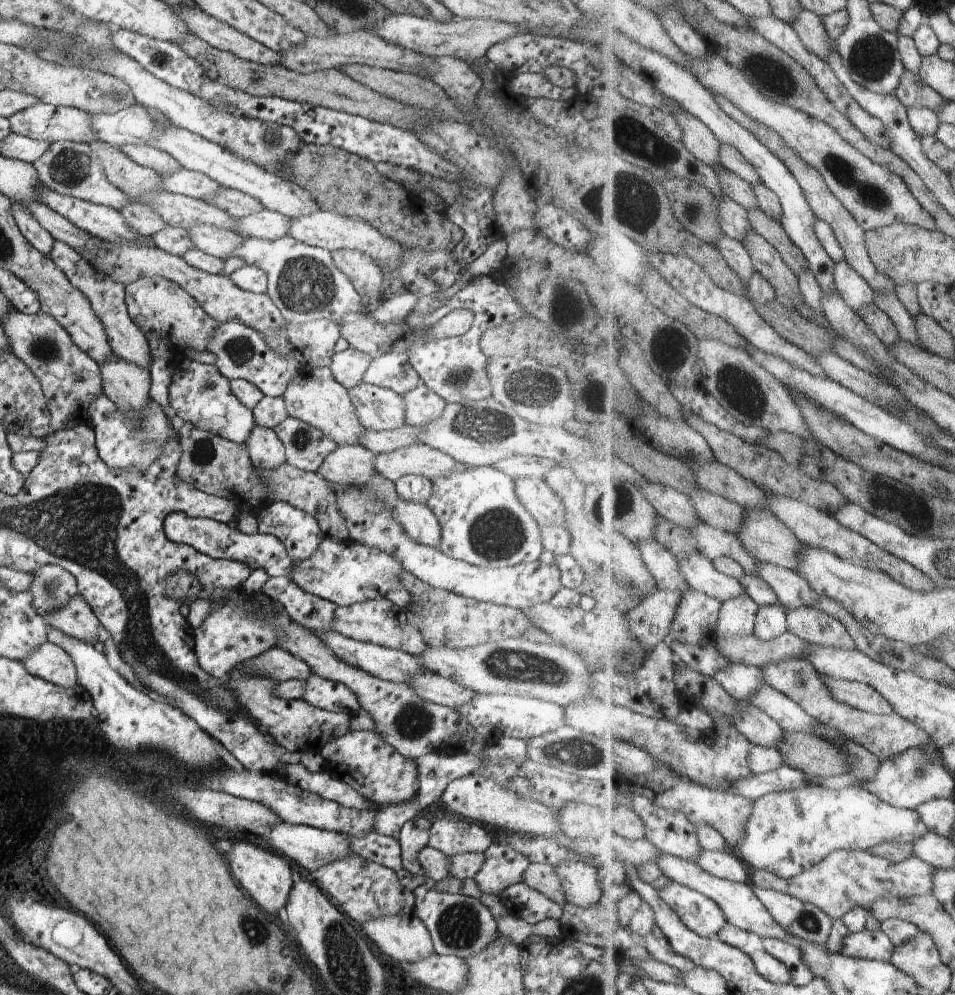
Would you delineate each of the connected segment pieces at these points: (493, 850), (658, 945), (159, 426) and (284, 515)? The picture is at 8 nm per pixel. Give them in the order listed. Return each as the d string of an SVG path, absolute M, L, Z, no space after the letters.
M504 837L500 842L494 842L484 853L485 857L481 870L473 879L478 887L478 892L493 895L501 898L502 895L510 886L523 881L523 875L531 864L526 856L519 854L510 844L507 838Z
M659 925L654 932L647 937L647 946L654 959L671 964L686 972L692 972L692 970L698 968L695 960L685 955L680 955L674 949L670 938L668 938Z
M100 395L94 402L90 404L87 414L87 424L90 426L94 433L94 443L96 444L100 459L114 470L130 470L133 467L135 470L146 471L152 463L158 459L158 456L162 454L163 447L172 438L177 436L170 419L168 419L161 410L161 407L156 401L152 401L145 407L143 418L131 417L130 414L121 414L117 407L104 395Z
M276 501L264 508L257 515L257 522L259 532L276 536L293 560L308 558L322 541L318 521L286 502Z

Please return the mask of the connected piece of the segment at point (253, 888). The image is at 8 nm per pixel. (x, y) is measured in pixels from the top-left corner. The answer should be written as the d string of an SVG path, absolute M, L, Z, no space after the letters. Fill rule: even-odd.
M244 839L234 844L232 856L229 859L238 884L252 896L252 900L268 914L278 915L278 912L286 906L292 886L294 886L292 868L290 868L288 859Z

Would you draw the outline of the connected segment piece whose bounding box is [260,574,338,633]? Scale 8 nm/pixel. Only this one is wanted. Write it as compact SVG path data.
M270 577L261 587L269 600L282 605L292 621L313 633L334 630L337 604L302 590L290 577Z

